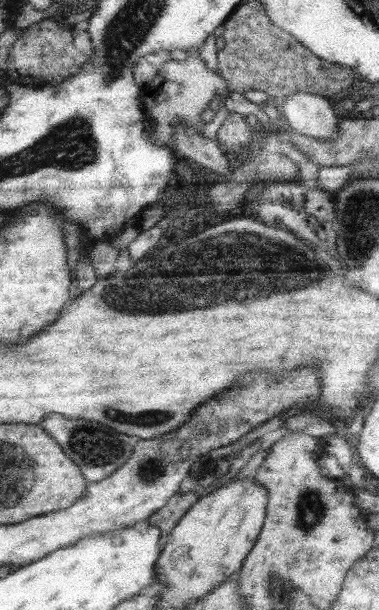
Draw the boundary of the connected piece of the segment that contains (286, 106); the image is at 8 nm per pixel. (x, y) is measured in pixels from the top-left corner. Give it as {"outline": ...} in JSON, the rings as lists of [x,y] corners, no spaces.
{"outline":[[[298,91],[276,103],[292,133],[320,140],[332,140],[338,134],[338,118],[324,96]]]}

